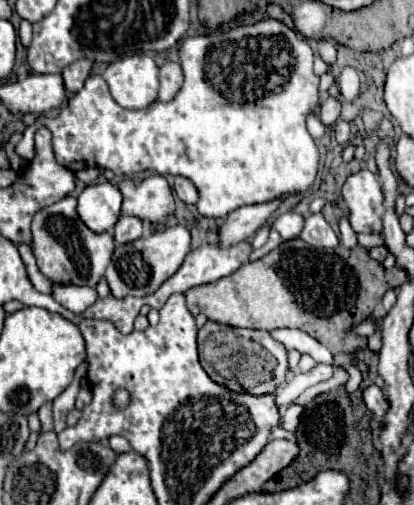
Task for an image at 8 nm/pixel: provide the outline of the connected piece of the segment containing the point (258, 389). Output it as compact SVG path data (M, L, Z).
M207 321L197 335L199 359L209 377L227 389L245 393L273 393L275 387L287 377L287 351L267 331L241 329Z

